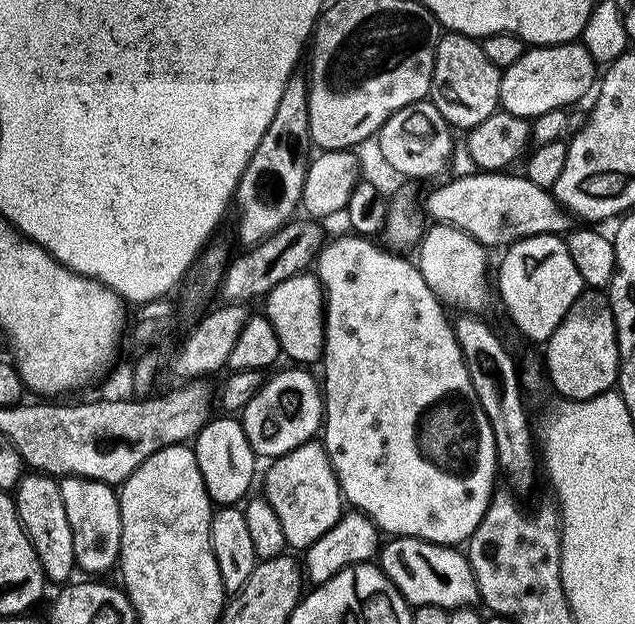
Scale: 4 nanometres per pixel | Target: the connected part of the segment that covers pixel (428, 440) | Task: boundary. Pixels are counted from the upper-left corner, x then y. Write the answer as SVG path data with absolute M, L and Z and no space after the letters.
M346 232L338 238L330 237L317 253L315 273L325 292L325 382L323 378L323 445L329 463L341 485L341 492L346 503L349 502L354 511L366 514L378 531L389 536L402 538L422 538L424 542L432 542L434 546L456 547L468 543L469 537L479 528L479 520L483 520L483 512L487 512L489 502L493 498L495 483L499 478L497 465L497 449L495 436L491 432L487 412L483 412L483 404L479 404L479 396L475 396L475 388L471 388L471 376L467 376L467 368L463 360L463 352L455 340L455 332L451 325L450 315L445 315L446 307L435 292L428 287L417 264L400 258L400 253L392 252L384 245L376 246L370 240L354 232Z

